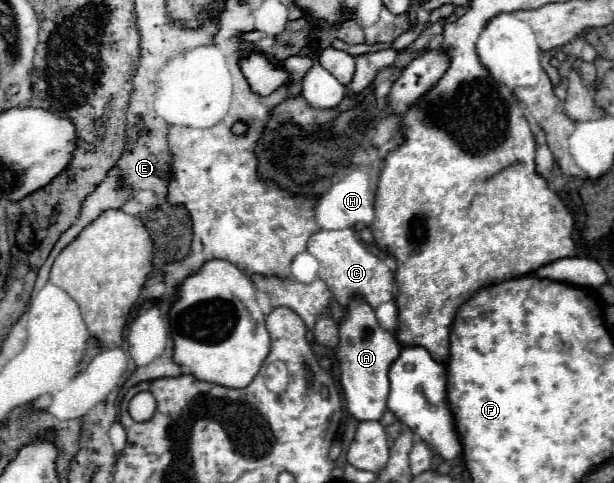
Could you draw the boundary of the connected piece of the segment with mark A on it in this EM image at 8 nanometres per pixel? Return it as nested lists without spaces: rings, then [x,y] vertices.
[[[353,299],[347,307],[347,317],[339,323],[339,347],[335,357],[341,369],[341,387],[347,403],[347,413],[357,421],[379,421],[385,413],[389,395],[389,367],[399,357],[401,345],[395,335],[381,329],[373,307],[363,299]]]

